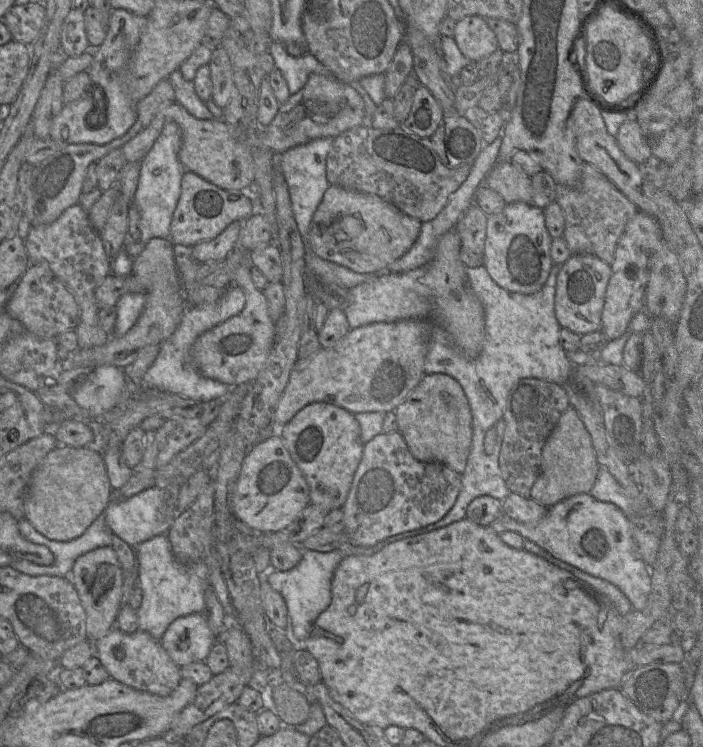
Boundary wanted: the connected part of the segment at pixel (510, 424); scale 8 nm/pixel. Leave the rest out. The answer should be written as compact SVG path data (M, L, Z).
M524 378L512 387L503 416L505 431L499 455L501 475L510 493L529 497L532 486L541 473L545 442L569 406L568 396L562 384Z

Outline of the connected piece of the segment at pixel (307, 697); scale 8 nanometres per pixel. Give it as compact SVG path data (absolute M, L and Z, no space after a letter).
M271 670L268 684L262 689L263 705L271 709L282 725L296 727L306 721L310 705L315 698L309 693L301 693L287 684L281 670Z

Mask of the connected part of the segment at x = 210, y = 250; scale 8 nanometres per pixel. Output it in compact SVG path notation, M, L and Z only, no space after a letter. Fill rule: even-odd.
M234 221L217 237L192 246L193 257L199 262L226 258L238 245L242 224L243 221Z

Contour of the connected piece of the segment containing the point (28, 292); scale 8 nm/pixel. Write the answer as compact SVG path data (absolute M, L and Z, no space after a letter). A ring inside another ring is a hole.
M32 263L27 268L11 288L6 311L22 324L25 331L40 338L55 338L63 332L75 330L79 323L79 308L73 295L45 263Z

